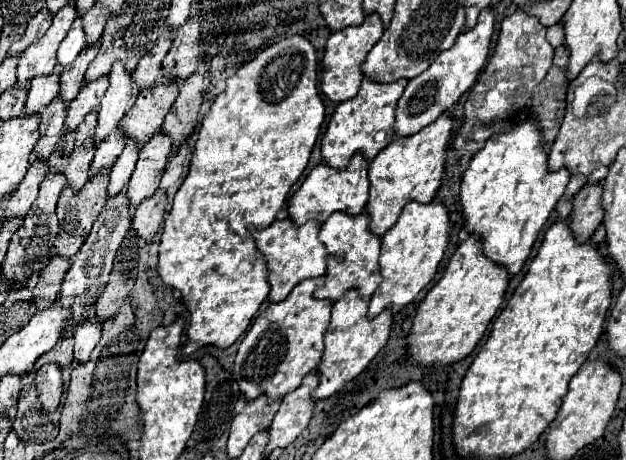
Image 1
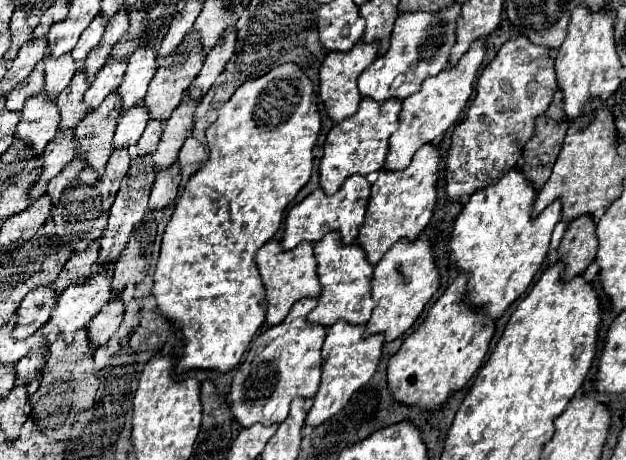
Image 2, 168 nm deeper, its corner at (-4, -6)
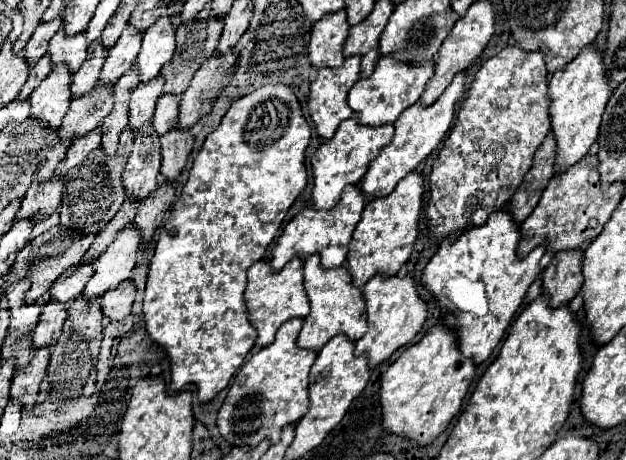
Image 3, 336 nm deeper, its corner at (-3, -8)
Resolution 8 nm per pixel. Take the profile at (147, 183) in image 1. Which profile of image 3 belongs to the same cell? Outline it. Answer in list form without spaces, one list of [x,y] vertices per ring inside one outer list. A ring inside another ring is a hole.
[[[233,50],[227,54],[215,54],[203,62],[203,66],[195,72],[189,88],[183,92],[179,102],[179,120],[177,128],[189,130],[195,122],[199,122],[205,114],[211,112],[213,102],[221,94],[221,90],[229,84],[235,56]]]

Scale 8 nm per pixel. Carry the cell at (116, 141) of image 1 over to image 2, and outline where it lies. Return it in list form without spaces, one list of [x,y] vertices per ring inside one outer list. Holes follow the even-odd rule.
[[[136,104],[130,110],[126,110],[124,114],[120,114],[118,128],[114,134],[114,148],[126,148],[134,156],[138,140],[144,132],[144,126],[148,120],[150,118],[148,118],[148,110],[144,108],[144,104]]]

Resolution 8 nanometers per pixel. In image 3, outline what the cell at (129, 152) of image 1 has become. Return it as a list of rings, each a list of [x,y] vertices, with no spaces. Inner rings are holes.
[[[161,96],[157,100],[157,108],[155,108],[155,116],[153,116],[153,128],[159,136],[167,134],[175,124],[177,124],[177,116],[179,116],[179,98],[177,96]]]

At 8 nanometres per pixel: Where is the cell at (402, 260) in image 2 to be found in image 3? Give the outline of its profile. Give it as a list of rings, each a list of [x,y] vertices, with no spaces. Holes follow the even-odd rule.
[[[375,274],[365,286],[363,296],[367,300],[367,316],[369,316],[369,330],[367,334],[355,342],[355,356],[367,352],[369,368],[385,362],[397,348],[409,344],[417,332],[423,328],[427,320],[427,302],[419,296],[417,284],[413,276],[385,276]]]

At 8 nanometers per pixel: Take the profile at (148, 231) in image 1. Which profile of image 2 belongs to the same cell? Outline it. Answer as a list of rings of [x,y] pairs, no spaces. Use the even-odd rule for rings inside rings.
[[[174,162],[168,170],[162,170],[156,176],[156,182],[154,182],[152,194],[150,194],[150,208],[152,210],[168,208],[176,200],[178,186],[180,186],[180,166],[178,166],[178,162]]]

